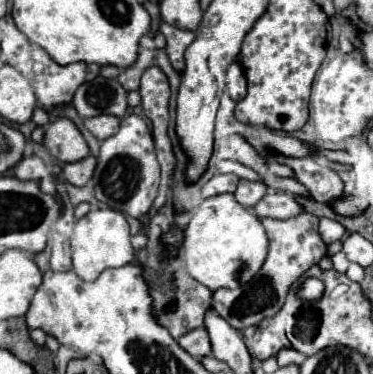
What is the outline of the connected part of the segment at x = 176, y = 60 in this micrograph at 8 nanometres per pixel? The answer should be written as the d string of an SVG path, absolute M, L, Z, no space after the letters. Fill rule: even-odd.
M162 23L162 33L166 35L166 53L172 67L182 73L184 71L184 51L194 41L194 31L182 31L180 27L170 27Z

